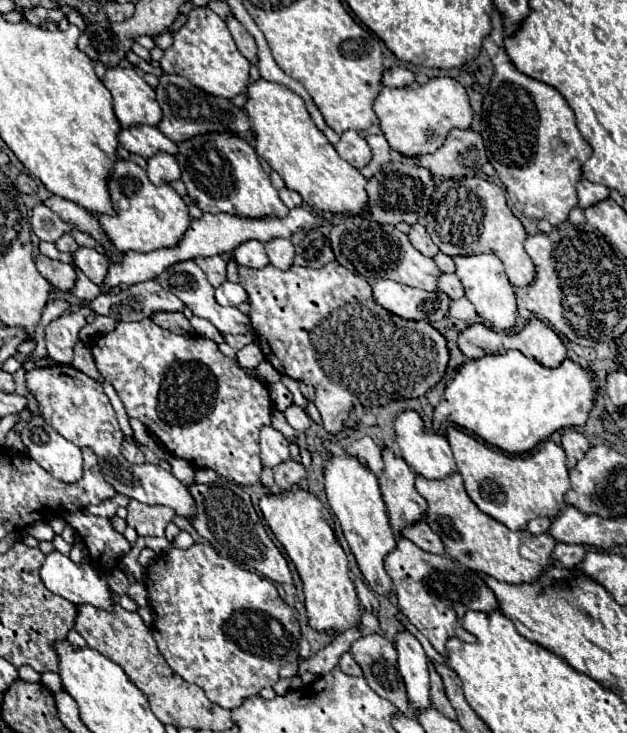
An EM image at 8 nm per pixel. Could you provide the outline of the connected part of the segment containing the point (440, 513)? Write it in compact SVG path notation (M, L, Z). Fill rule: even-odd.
M451 473L445 479L425 479L423 475L417 475L415 489L429 505L423 521L443 539L445 555L459 561L461 565L487 573L489 577L503 583L529 583L537 579L543 567L551 561L551 553L557 541L549 533L533 535L527 529L509 531L503 527L503 523L491 519L469 499L459 473ZM521 547L529 547L533 551L533 561L521 553Z

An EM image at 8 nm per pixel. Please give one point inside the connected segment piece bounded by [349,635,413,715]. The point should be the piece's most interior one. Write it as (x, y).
(376, 656)

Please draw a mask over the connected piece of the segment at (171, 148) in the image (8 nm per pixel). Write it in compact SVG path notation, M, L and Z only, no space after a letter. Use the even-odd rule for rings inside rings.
M131 125L131 127L121 127L117 133L119 145L125 147L129 153L141 155L145 159L153 157L159 151L167 151L171 155L177 153L177 145L167 139L157 127L151 125Z

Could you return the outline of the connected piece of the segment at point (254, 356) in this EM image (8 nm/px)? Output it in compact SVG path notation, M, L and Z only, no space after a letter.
M255 343L245 345L243 349L239 349L237 357L239 357L241 367L249 367L249 369L255 369L265 359L263 353L261 353L261 349L259 349L259 345L255 345Z

